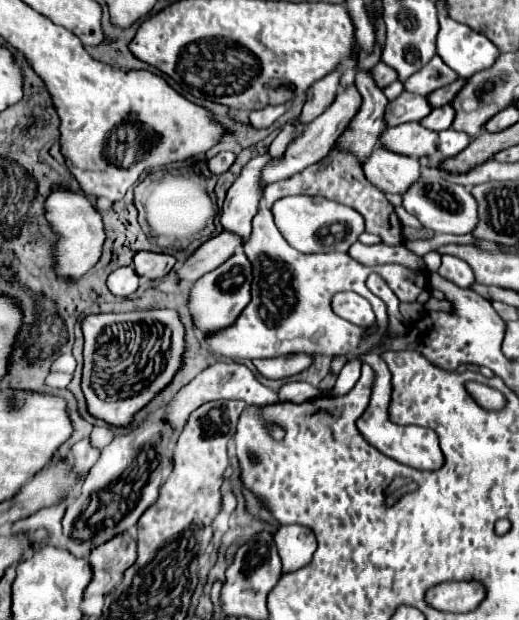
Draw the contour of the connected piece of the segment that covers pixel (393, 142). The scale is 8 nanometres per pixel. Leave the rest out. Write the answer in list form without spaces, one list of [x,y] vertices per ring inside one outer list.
[[[404,123],[398,127],[386,127],[380,135],[380,145],[392,149],[392,153],[404,153],[406,157],[434,157],[438,133],[424,129],[420,123]]]

